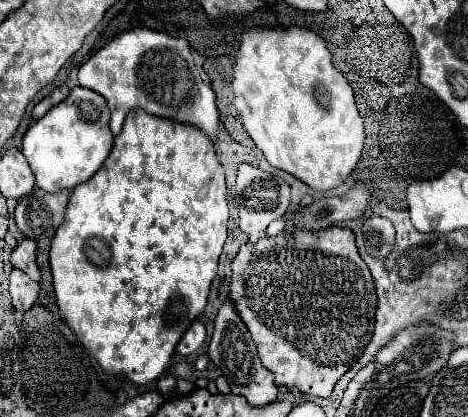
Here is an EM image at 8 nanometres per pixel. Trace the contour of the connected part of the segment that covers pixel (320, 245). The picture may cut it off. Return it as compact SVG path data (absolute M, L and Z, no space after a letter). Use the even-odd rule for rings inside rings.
M333 225L321 231L295 229L275 237L261 235L257 243L241 245L231 269L227 297L235 301L235 311L251 331L261 363L275 375L275 385L329 397L341 375L361 357L375 323L377 297L371 273L357 253L355 233ZM347 333L353 341L339 343Z

